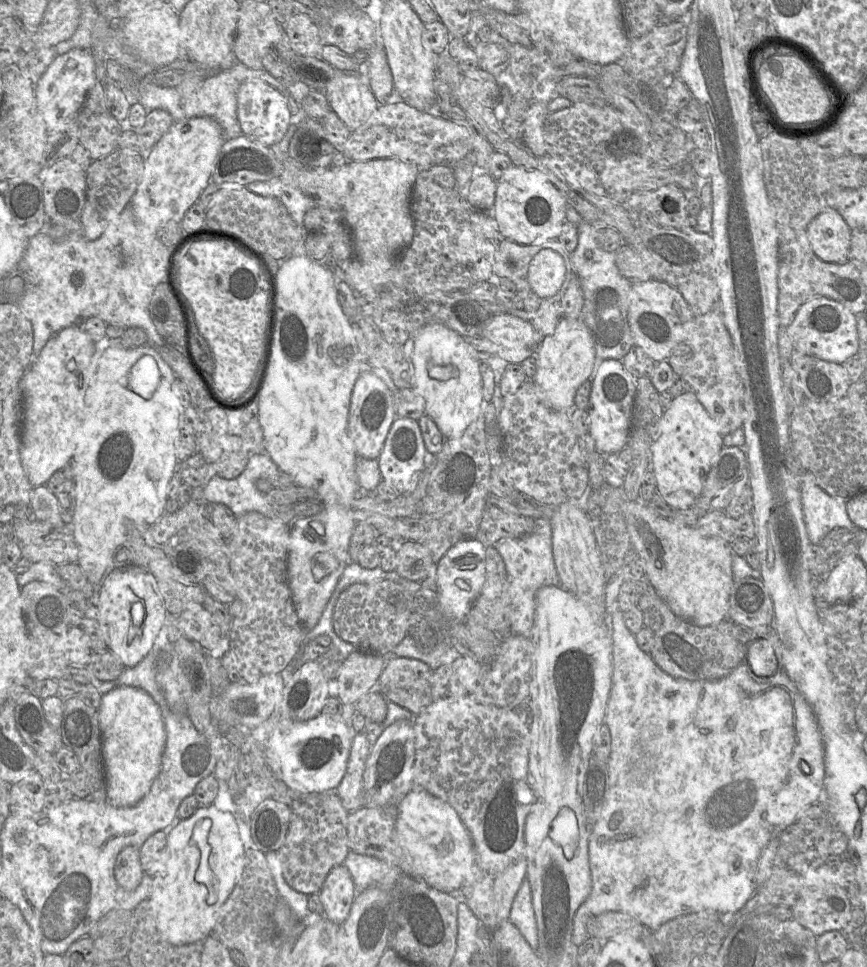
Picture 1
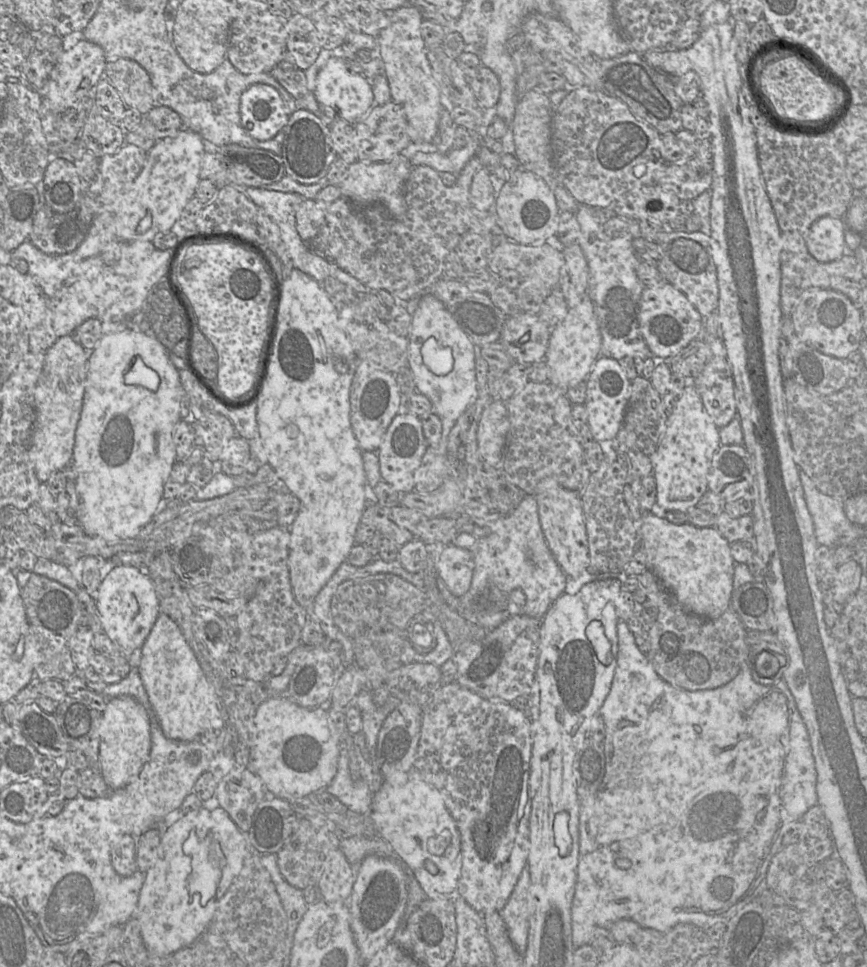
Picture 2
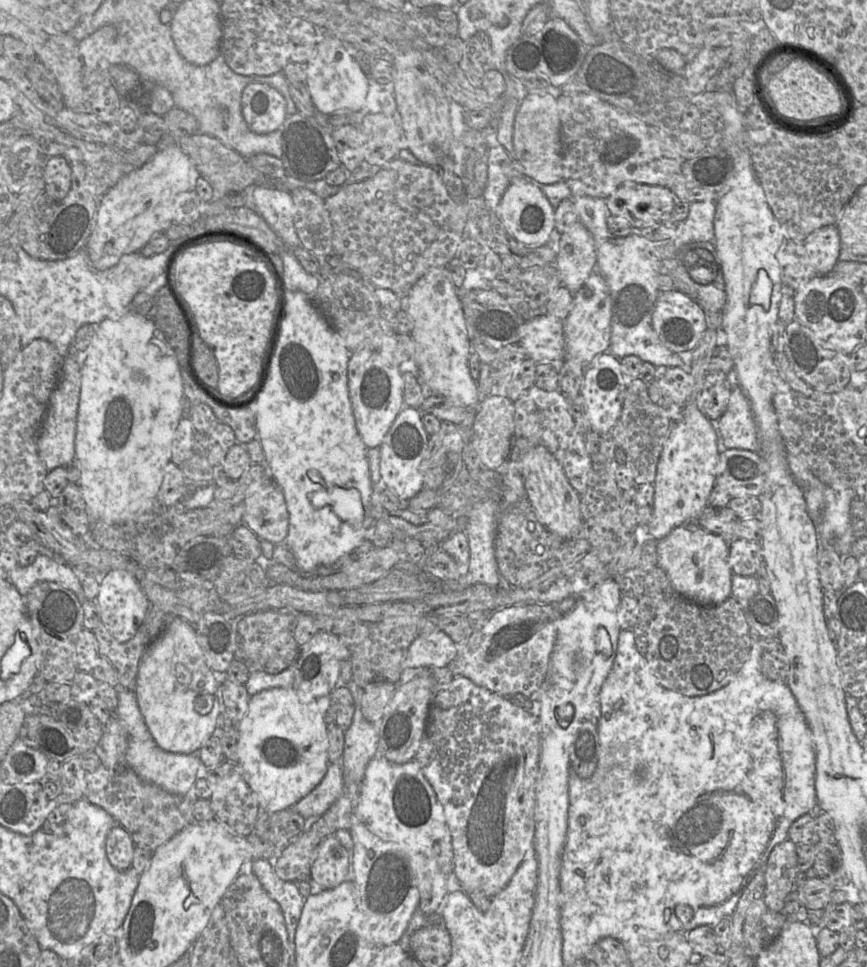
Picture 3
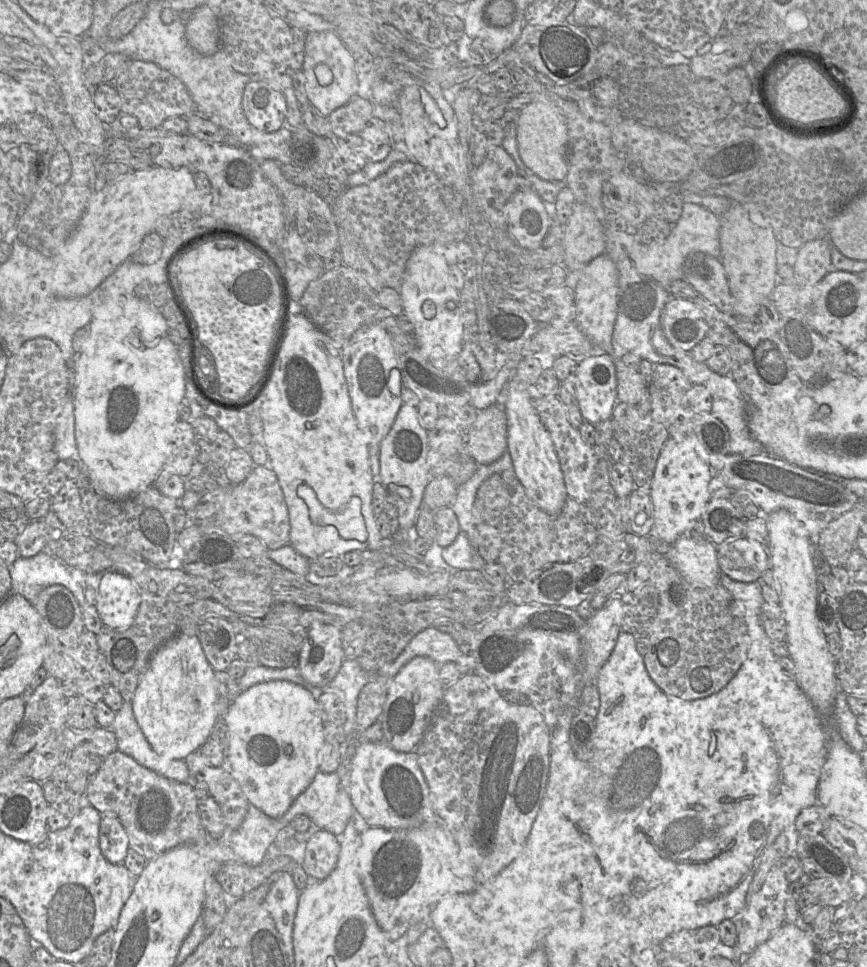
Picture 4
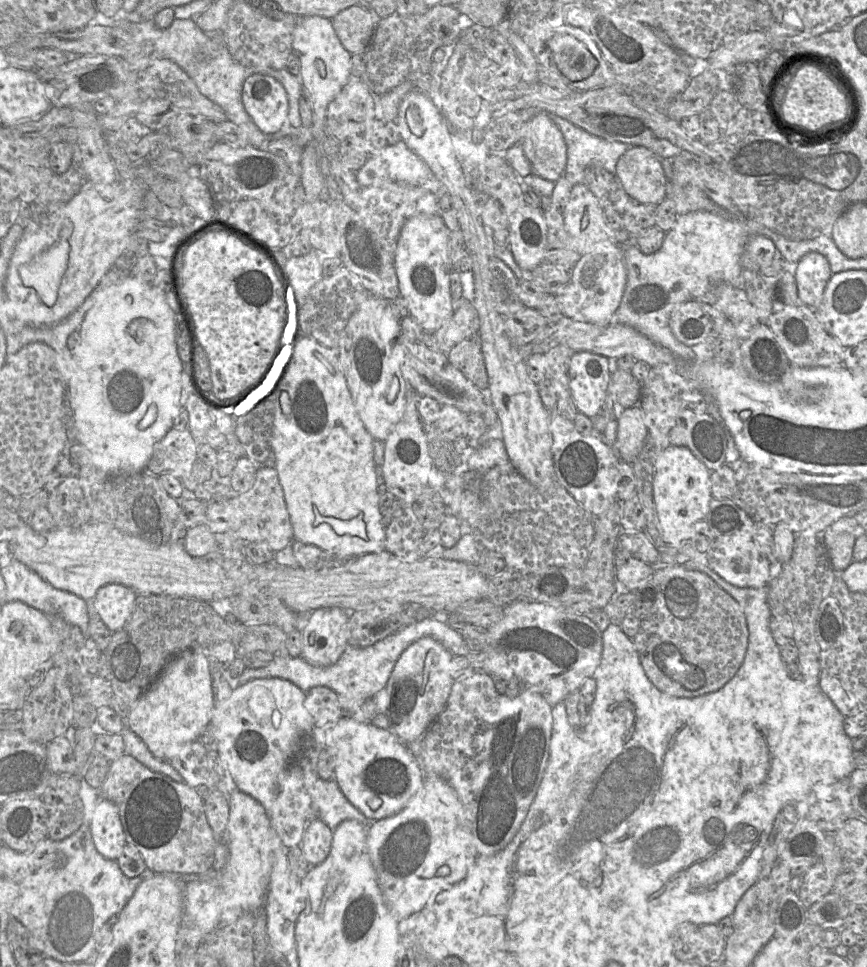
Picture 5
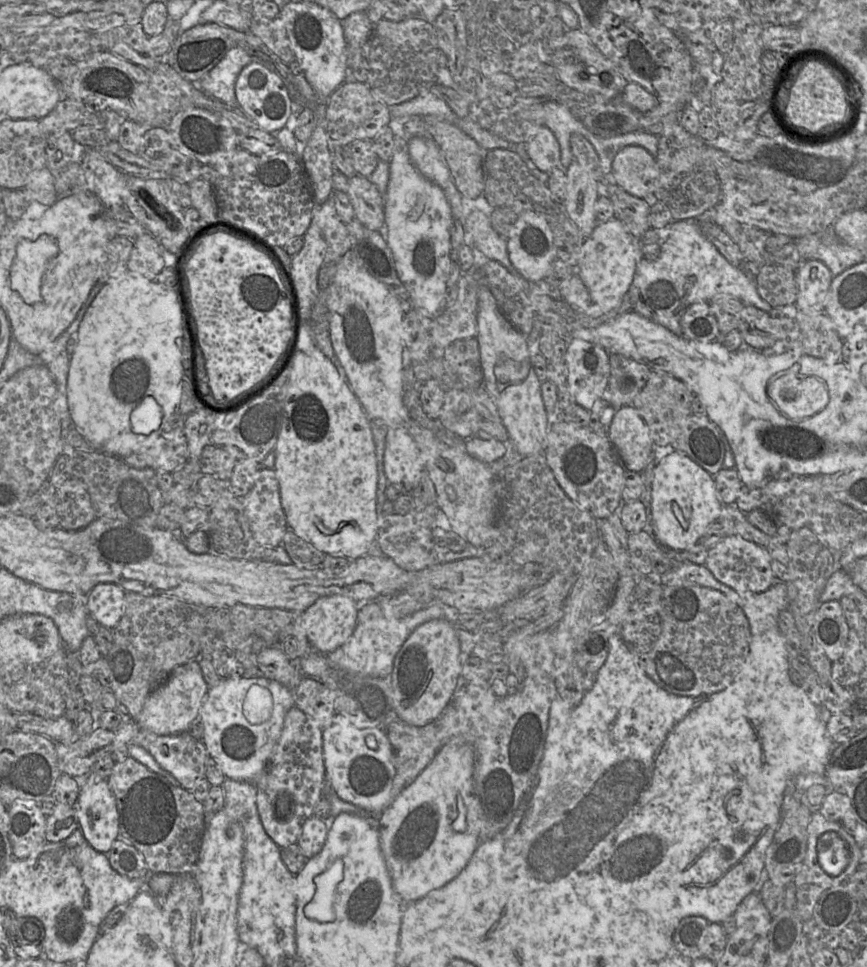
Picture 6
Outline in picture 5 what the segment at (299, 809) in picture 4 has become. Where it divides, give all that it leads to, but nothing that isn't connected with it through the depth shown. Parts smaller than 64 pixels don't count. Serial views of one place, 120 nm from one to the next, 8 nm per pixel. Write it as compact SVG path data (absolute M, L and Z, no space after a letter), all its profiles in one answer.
M316 780L312 787L312 806L318 808L320 819L332 830L344 820L356 820L365 827L374 822L347 800L334 780Z

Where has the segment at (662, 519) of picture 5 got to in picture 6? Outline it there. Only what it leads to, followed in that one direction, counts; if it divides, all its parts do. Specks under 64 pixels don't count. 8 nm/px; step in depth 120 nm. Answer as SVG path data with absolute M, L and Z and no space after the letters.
M674 451L663 457L653 470L650 527L647 529L661 546L675 551L683 551L698 543L707 527L718 520L722 505L716 494L714 475L708 473L687 455Z

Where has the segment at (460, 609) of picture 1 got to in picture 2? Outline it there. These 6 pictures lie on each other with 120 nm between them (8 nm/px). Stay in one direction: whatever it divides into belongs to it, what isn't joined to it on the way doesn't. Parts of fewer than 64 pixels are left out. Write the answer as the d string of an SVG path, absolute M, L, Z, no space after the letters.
M453 544L440 548L437 562L437 576L446 584L449 591L457 597L464 596L469 590L474 572L472 550Z

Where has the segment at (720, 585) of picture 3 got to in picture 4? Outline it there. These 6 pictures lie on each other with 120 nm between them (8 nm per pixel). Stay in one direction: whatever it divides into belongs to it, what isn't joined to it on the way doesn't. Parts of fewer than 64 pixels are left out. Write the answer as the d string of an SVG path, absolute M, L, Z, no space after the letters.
M680 536L671 544L669 562L694 588L709 588L720 583L722 573L717 560L717 546L708 539Z

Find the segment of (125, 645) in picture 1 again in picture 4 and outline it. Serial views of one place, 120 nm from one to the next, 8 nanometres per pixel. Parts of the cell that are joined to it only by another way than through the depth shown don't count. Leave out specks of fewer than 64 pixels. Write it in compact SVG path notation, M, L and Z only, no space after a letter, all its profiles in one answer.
M115 570L102 573L95 607L107 629L122 631L134 622L141 594L132 580Z

